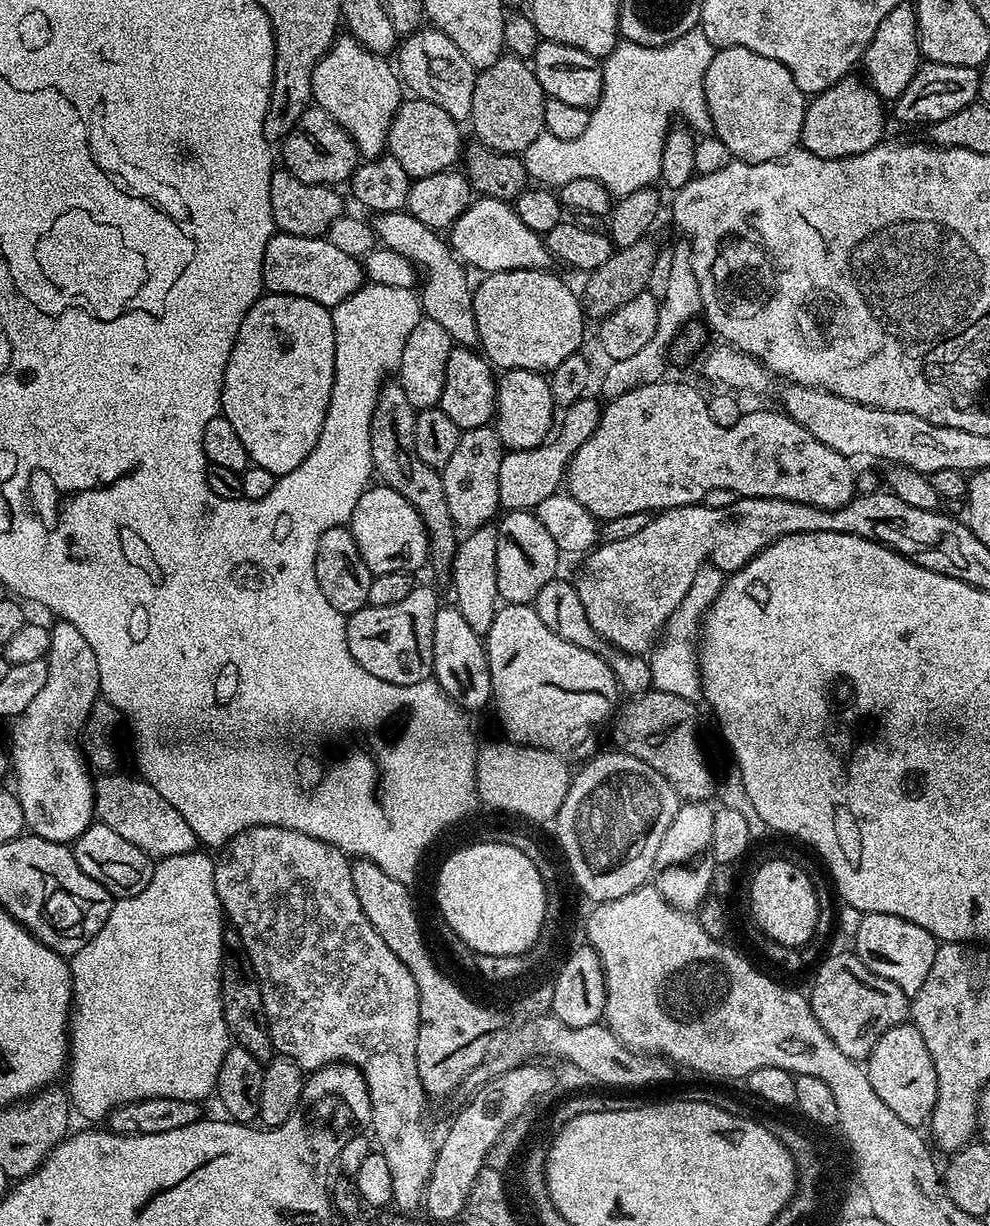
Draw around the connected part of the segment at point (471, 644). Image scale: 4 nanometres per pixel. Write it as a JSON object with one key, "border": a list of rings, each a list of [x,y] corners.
{"border":[[[456,606],[437,607],[434,618],[432,676],[449,700],[461,709],[488,708],[492,697],[491,670],[482,636],[474,632]]]}

